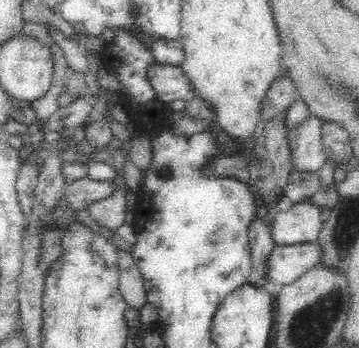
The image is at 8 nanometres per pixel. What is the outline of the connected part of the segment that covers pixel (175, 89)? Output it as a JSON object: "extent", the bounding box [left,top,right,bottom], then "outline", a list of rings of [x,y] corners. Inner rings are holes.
{"extent":[145,61,194,103],"outline":[[[154,61],[145,69],[145,74],[147,74],[147,80],[156,97],[161,102],[171,103],[175,100],[194,99],[190,79],[183,76],[179,66],[160,64]]]}

